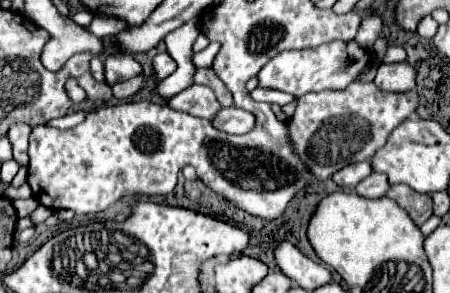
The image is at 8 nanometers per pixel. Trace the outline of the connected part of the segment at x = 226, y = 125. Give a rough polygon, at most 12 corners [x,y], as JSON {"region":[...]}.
{"region":[[231,106],[211,118],[225,134],[245,134],[255,126],[249,112]]}

